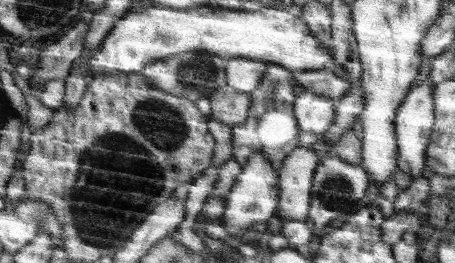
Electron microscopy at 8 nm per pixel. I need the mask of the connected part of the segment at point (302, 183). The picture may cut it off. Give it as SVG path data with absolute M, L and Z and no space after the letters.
M306 145L295 148L278 165L279 207L273 215L277 227L293 219L308 219L310 189L319 161L321 158Z

